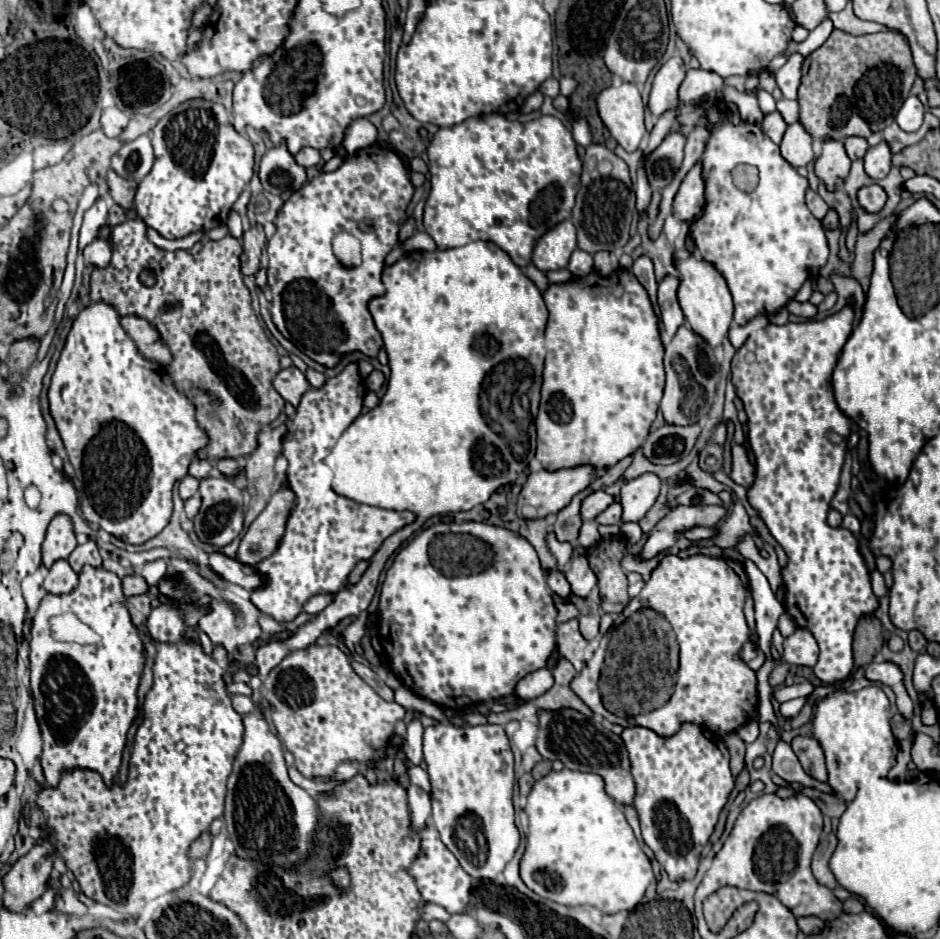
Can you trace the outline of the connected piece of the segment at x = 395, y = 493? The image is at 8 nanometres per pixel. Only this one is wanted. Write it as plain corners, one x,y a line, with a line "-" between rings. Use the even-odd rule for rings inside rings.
474,240
466,246
452,248
452,250
408,252
396,264
384,268
382,282
384,282
384,292
382,296
372,298
372,302
368,304
368,310
374,318
378,332
382,334
384,348
388,352
390,380
388,380
388,388
380,404
374,410
360,414
344,430
338,444
334,446
328,458
336,474
332,490
360,504
378,506
386,510
410,510
416,514
418,528
422,528
422,524
436,514
472,510
474,506
484,504
500,486
514,482
534,458
534,452
536,452
534,420
536,420
538,404
540,404
540,386
542,386
542,368
544,368
544,344
542,342
544,342
548,310
544,306
544,298
540,290
536,288
536,284
528,276
524,276
522,270
508,258
508,254
504,254
494,242
484,242
484,240
-
496,366
500,366
500,374
490,374

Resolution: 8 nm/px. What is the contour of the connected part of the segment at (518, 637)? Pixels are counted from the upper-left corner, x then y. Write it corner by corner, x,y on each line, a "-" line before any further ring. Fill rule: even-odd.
487,521
462,522
462,524
438,522
426,528
424,532
420,532
414,540
410,540
410,544
398,552
398,556
394,558
394,564
388,568
386,580
380,592
380,604
378,604
378,638
382,640
382,646
392,662
392,672
400,678
400,682
406,688
410,688
414,694
430,700
436,706
442,706
448,710
462,710
464,706
472,706
480,702
494,702
494,700
514,694
516,682
520,682
520,678
524,678
526,674
534,670
548,666
548,660
552,658
556,650
556,616
558,616
558,610
548,590
538,554
526,538
520,538
518,533
492,525
-
474,556
492,556
492,564
480,574
474,574

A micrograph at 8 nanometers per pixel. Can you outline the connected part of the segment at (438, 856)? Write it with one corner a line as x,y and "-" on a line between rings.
430,822
422,832
422,850
424,854
420,858
416,858
416,862
410,868
410,874
416,878
416,886
422,894
422,898
426,902
438,904
442,908
446,908
450,914
458,914
464,912
468,902
470,902
470,892
472,892
472,878
460,868
456,856
442,844
438,830
434,828
434,824

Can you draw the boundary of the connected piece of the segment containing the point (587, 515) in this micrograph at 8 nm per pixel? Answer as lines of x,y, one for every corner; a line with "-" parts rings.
604,490
600,492
592,492
588,498
584,498
582,502
582,520
594,520
600,512
604,512
610,504
614,502
614,498
610,494
606,494

